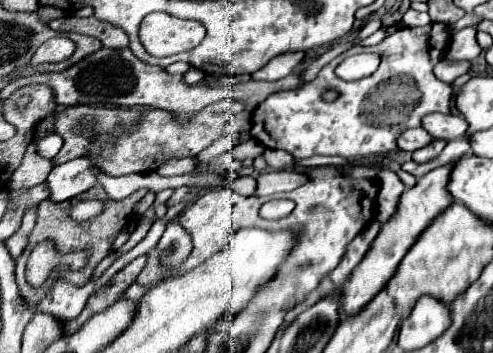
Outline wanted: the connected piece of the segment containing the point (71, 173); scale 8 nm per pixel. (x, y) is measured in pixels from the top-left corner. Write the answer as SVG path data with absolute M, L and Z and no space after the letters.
M85 156L55 166L47 178L51 188L49 198L53 202L63 202L79 196L97 184L97 174L99 166Z

